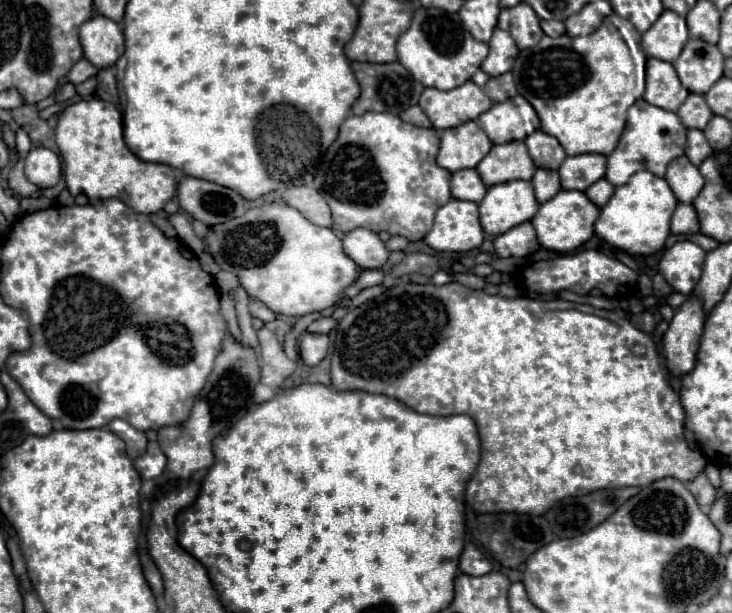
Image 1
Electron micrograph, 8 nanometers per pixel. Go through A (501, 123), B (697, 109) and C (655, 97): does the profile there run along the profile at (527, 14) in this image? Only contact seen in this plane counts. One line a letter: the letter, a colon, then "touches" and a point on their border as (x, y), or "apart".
A: apart
B: apart
C: apart

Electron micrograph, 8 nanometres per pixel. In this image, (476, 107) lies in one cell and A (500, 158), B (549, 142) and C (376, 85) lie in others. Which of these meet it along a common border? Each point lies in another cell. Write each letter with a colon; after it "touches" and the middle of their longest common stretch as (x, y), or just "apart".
A: apart
B: apart
C: touches (420, 95)

